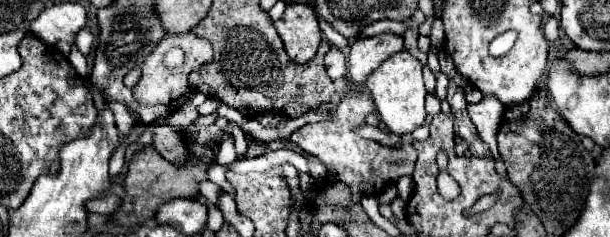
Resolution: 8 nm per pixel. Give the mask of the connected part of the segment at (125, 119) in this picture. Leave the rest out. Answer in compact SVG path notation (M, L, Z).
M113 103L113 113L117 115L117 127L119 127L119 131L123 133L123 135L127 135L129 131L131 131L131 127L133 127L133 123L135 123L135 119L133 119L133 115L129 113L129 109L125 107L125 105L121 105L121 103Z

